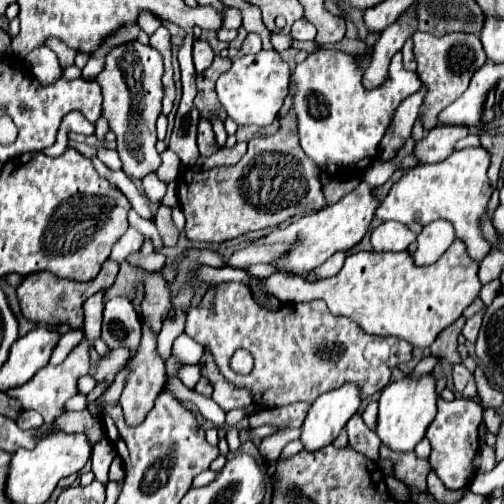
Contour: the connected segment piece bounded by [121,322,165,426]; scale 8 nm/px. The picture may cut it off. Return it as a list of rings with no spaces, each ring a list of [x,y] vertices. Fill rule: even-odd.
[[[143,322],[143,338],[131,360],[131,374],[121,394],[121,408],[129,426],[143,422],[165,384],[165,362],[157,356],[155,344],[157,336]]]

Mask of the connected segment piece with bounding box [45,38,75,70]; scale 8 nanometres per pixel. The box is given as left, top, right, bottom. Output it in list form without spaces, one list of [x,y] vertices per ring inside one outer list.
[[[51,38],[51,40],[47,40],[45,42],[55,54],[57,54],[57,58],[59,58],[59,64],[61,64],[61,68],[65,70],[65,68],[69,68],[71,64],[73,64],[73,58],[75,58],[75,52],[73,50],[69,50],[61,40],[57,40],[57,38]]]

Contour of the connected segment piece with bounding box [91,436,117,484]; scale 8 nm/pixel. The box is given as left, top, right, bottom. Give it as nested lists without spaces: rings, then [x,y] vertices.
[[[107,436],[93,446],[91,462],[93,462],[93,474],[99,482],[107,484],[107,470],[109,470],[109,464],[115,456],[117,456],[117,450],[115,450],[113,442],[109,442]]]

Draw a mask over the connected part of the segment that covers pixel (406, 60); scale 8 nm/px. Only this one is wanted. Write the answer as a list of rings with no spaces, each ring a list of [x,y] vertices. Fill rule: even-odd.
[[[407,40],[405,42],[405,46],[403,46],[403,66],[405,66],[405,70],[417,70],[417,62],[415,62],[415,58],[413,58],[413,42],[411,40]]]

